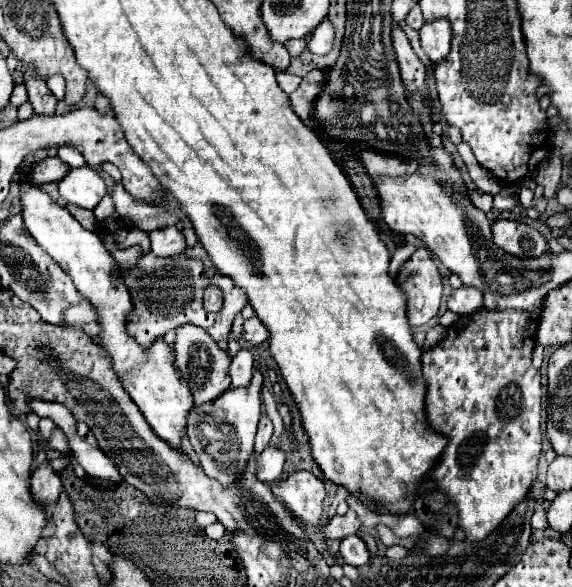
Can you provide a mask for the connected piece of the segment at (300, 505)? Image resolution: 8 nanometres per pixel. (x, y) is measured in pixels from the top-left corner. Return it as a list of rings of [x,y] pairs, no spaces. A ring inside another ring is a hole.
[[[294,472],[280,486],[274,486],[272,492],[286,504],[294,518],[314,528],[320,526],[324,482],[312,472]]]

